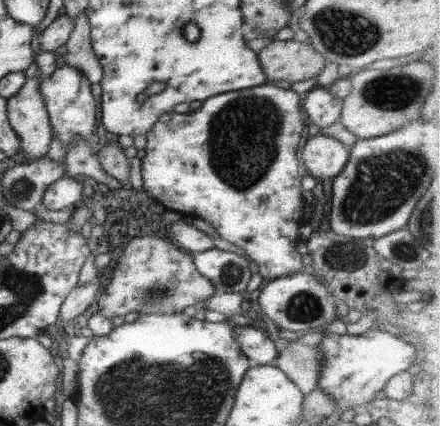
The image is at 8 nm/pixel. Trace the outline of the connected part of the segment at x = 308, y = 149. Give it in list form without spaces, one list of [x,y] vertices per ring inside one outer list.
[[[321,133],[310,136],[301,149],[303,169],[318,180],[333,179],[349,162],[349,152],[349,148],[336,138]]]

